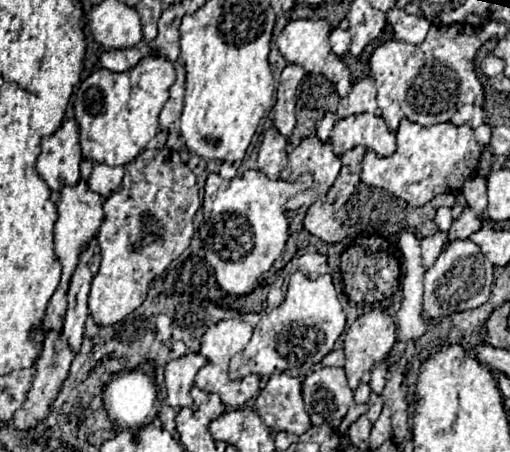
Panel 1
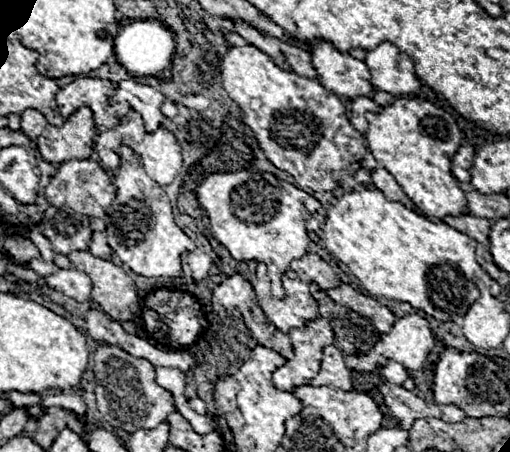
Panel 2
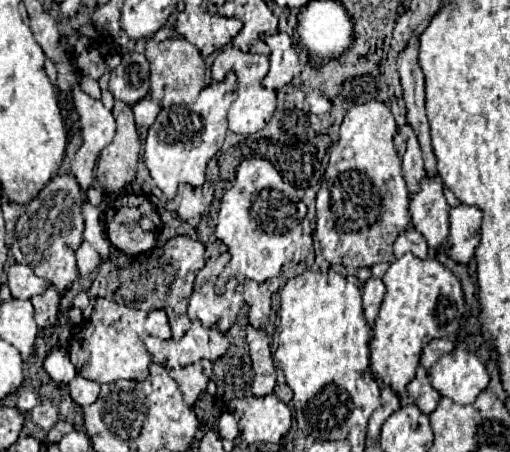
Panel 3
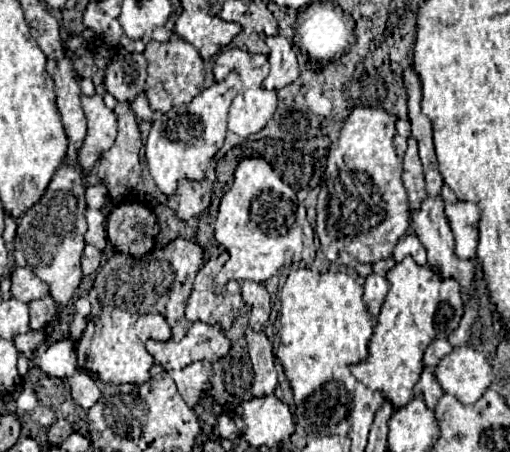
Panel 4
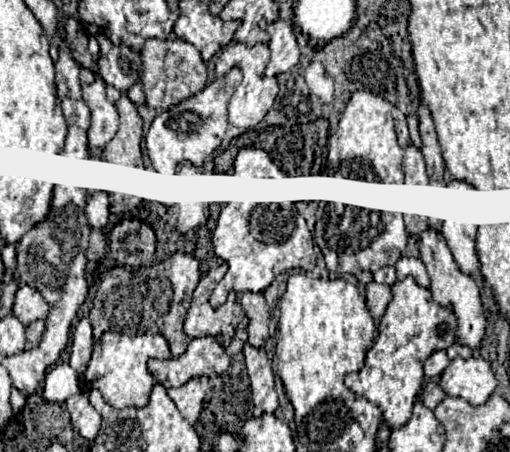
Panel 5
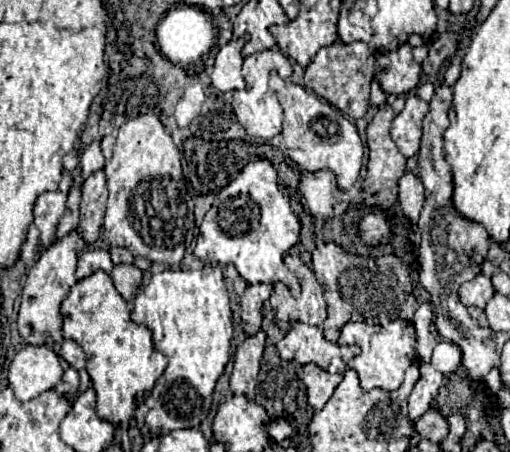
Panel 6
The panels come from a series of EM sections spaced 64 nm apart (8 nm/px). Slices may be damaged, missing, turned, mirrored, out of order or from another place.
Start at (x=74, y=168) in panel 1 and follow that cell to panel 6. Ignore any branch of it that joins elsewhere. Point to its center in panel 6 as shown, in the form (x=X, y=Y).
(x=49, y=207)

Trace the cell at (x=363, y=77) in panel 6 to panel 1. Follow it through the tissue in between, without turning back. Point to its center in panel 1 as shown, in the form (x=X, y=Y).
(x=279, y=404)

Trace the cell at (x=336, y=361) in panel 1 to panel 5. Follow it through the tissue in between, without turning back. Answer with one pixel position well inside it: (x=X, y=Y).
(x=135, y=93)

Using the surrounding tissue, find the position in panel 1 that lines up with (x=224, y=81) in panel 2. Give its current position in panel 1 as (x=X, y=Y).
(x=132, y=310)

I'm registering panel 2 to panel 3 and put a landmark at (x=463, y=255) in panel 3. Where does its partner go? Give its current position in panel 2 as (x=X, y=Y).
(x=408, y=82)

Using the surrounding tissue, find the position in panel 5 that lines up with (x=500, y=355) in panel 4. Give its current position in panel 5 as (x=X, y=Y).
(x=500, y=364)

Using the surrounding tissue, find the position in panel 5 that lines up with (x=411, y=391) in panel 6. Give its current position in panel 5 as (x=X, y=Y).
(x=97, y=415)

